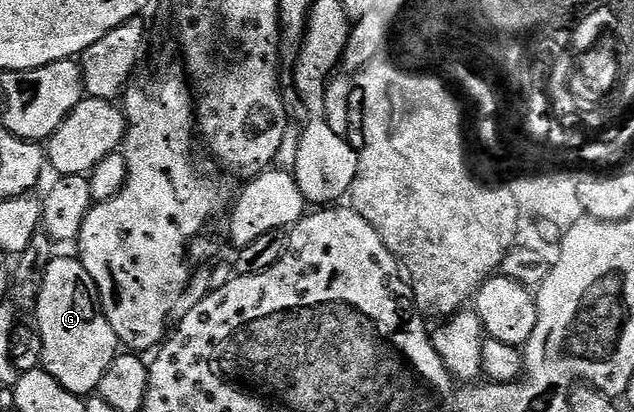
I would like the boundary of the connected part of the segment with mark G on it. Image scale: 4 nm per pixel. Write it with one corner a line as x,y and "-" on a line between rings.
54,257
42,276
35,327
42,342
40,365
72,394
92,395
119,353
117,337
100,305
95,280
83,268
80,257

